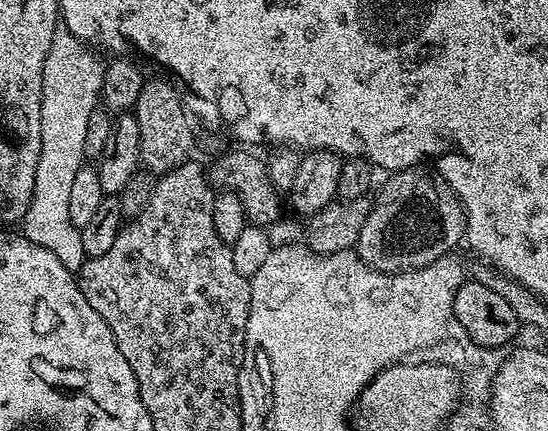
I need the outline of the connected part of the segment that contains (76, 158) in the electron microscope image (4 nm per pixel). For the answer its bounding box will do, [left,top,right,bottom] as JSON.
[23,30,105,274]

